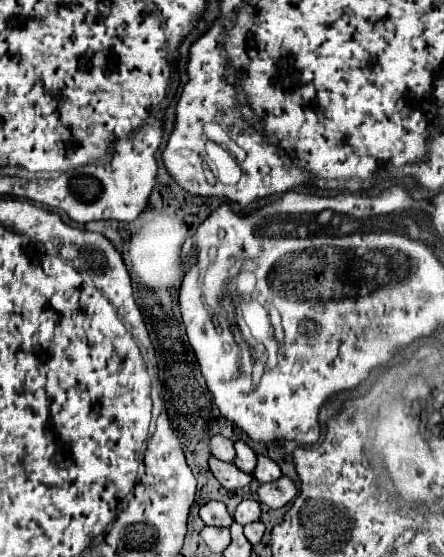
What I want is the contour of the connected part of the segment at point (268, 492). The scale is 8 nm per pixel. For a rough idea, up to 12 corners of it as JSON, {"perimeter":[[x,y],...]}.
{"perimeter":[[291,478],[259,486],[259,500],[283,508],[297,496]]}

